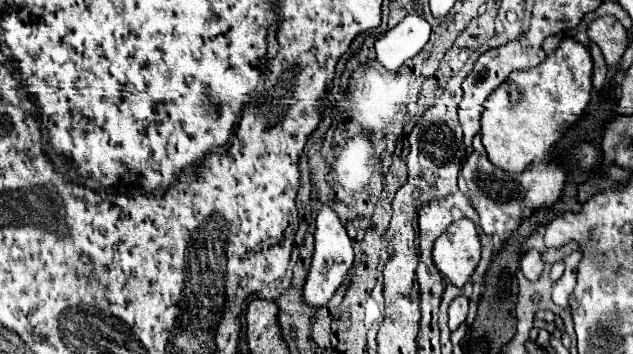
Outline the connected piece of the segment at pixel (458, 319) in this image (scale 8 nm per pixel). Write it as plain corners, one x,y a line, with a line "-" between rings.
455,297
449,305
449,329
455,331
467,317
467,307
469,307
469,299
467,297

